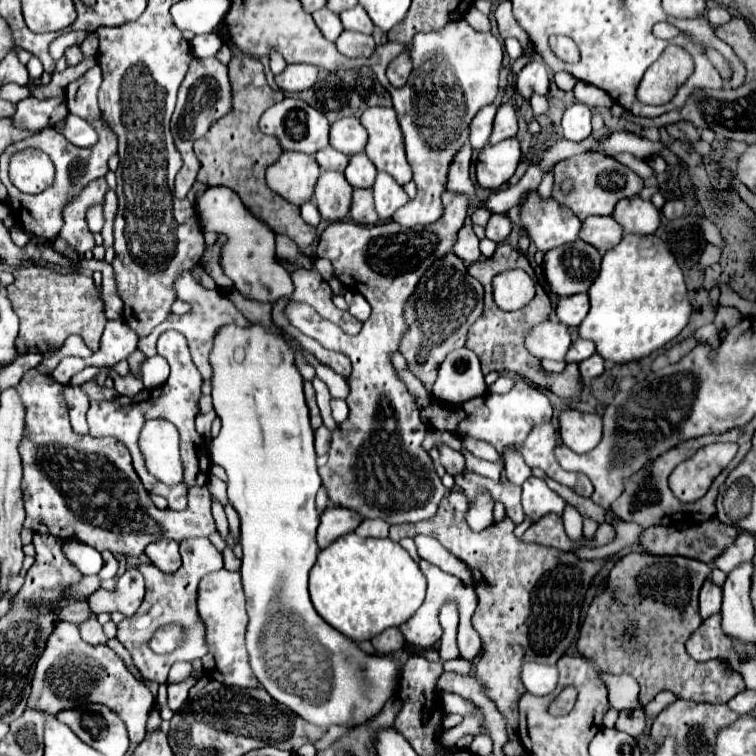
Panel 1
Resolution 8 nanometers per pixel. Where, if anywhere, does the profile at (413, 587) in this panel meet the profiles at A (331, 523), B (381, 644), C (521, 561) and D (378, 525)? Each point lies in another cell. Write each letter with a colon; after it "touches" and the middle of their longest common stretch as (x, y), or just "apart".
A: touches (336, 539)
B: touches (383, 631)
C: touches (393, 539)
D: touches (369, 537)

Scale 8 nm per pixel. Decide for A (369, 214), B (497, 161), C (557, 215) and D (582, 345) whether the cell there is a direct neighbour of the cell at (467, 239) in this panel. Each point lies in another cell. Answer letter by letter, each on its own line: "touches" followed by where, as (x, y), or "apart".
A: apart
B: apart
C: apart
D: apart

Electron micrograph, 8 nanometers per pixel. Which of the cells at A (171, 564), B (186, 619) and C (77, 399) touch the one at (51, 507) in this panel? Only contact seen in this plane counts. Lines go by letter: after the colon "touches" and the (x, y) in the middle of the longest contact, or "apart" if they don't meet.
A: touches (158, 538)
B: touches (194, 537)
C: touches (69, 415)

